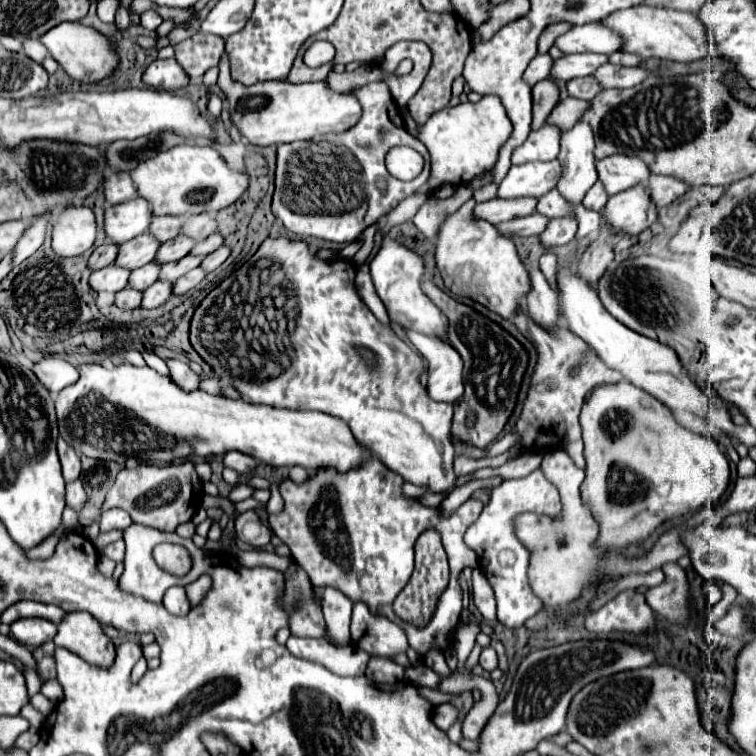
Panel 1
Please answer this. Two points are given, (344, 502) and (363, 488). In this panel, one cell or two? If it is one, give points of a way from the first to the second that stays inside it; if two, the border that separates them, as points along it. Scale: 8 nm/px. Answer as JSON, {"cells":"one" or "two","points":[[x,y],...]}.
{"cells":"one","points":[[350,494]]}

